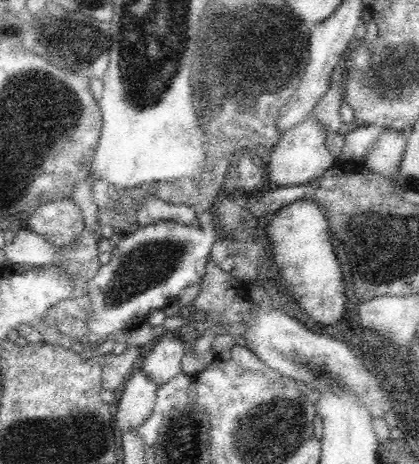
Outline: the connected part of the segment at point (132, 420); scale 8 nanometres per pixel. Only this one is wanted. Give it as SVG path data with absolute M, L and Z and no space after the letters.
M141 369L130 374L114 412L114 420L120 430L136 430L148 419L154 408L158 387Z

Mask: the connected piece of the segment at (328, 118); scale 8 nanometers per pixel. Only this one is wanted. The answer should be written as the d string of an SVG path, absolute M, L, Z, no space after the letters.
M345 73L342 74L342 78L337 84L330 86L324 93L324 96L318 101L318 104L314 107L313 114L322 125L324 125L324 131L336 132L342 131L345 123L342 122L340 117L340 106L345 97L345 87L343 81L345 80Z

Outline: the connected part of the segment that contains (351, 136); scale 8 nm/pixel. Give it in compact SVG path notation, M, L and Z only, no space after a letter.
M362 126L345 133L344 148L342 148L340 156L337 157L336 164L363 160L380 132L382 132L380 127Z

